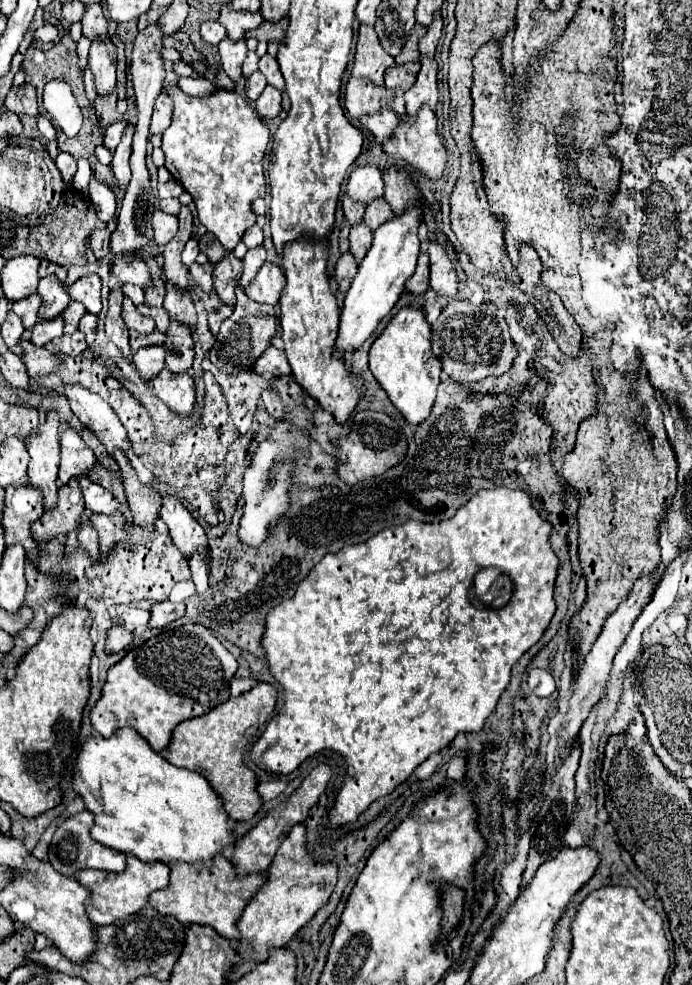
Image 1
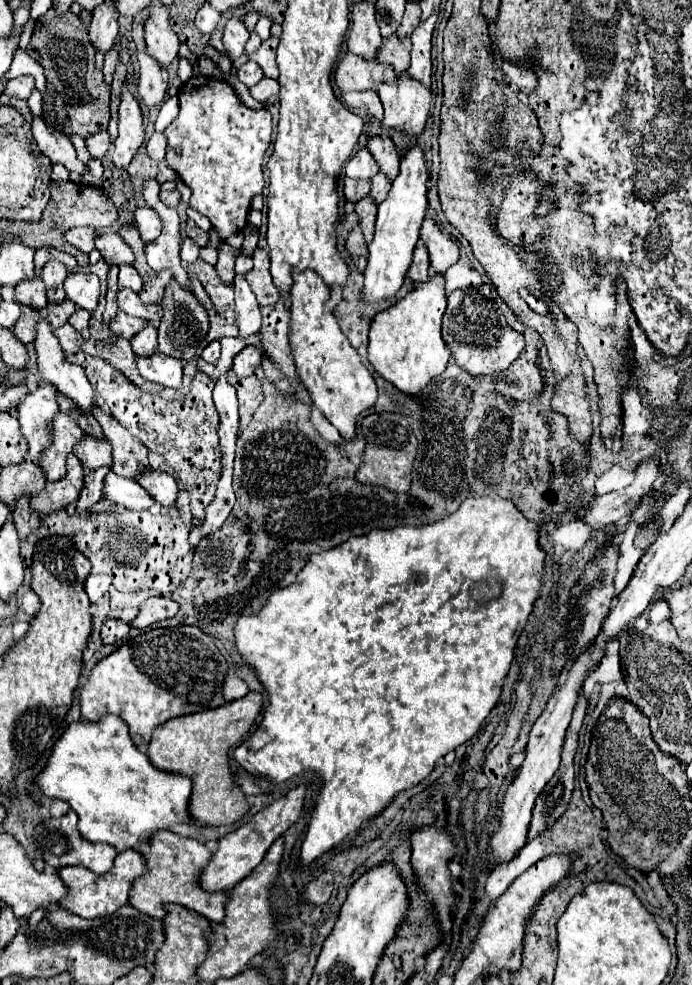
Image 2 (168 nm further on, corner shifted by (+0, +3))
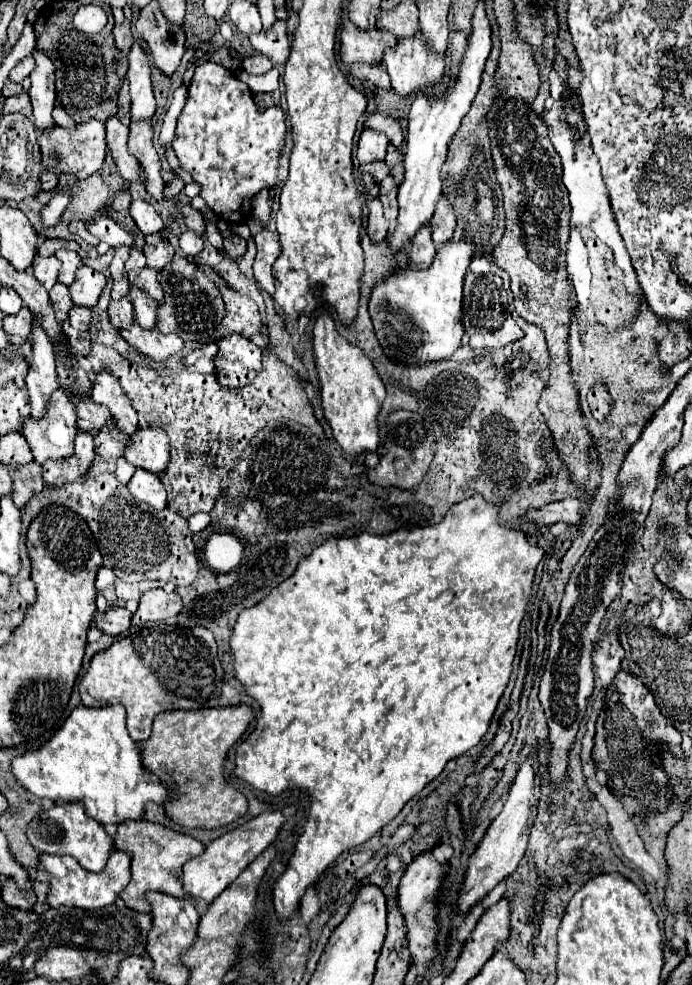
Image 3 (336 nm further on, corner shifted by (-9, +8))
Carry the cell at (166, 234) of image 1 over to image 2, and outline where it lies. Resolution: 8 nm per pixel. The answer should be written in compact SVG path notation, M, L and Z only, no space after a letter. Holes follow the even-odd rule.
M140 207L140 209L136 209L134 219L136 219L136 227L138 227L138 231L140 231L142 241L150 243L150 241L154 241L154 239L160 235L162 221L160 221L160 217L158 217L158 213L156 213L154 209Z

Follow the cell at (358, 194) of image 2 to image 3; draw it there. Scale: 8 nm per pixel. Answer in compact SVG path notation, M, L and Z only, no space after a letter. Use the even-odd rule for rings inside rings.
M377 160L377 162L371 162L371 164L365 164L363 168L365 172L369 172L377 182L381 182L387 174L389 174L389 168L385 164L385 160Z

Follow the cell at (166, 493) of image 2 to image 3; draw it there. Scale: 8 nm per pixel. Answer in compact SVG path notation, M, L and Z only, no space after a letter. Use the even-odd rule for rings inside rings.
M143 426L133 432L125 446L125 460L159 474L169 464L169 438L159 426Z

